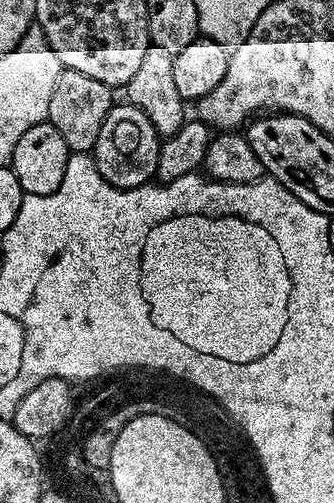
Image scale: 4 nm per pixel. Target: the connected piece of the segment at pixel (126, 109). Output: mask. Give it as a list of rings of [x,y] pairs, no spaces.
[[[128,102],[114,103],[113,109],[99,126],[99,138],[91,153],[95,166],[107,182],[116,188],[138,188],[156,177],[162,137],[158,136],[151,120],[143,110]]]

